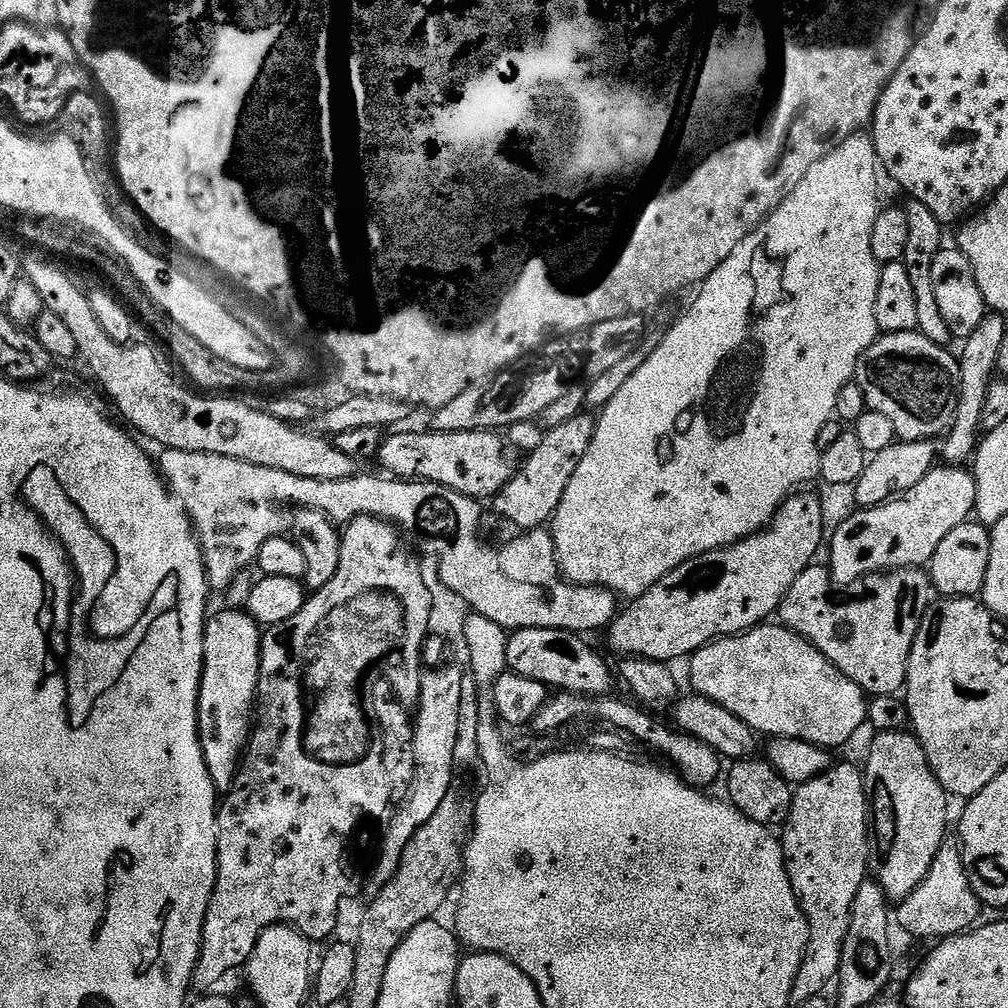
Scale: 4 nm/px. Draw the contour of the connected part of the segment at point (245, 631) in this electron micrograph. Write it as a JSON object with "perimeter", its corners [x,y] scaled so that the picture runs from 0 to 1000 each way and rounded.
{"perimeter":[[[245,606],[218,607],[207,610],[202,621],[202,668],[198,678],[198,695],[196,696],[196,720],[198,721],[198,739],[208,764],[215,787],[225,788],[230,783],[234,766],[238,763],[239,753],[246,741],[252,721],[252,703],[254,701],[254,682],[258,672],[258,633],[259,620]]]}

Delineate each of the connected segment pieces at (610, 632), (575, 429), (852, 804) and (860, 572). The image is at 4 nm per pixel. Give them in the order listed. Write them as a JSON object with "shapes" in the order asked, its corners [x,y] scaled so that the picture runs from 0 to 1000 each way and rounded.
{"shapes":[[[[787,490],[774,501],[774,505],[770,511],[766,513],[765,520],[761,521],[760,526],[749,528],[747,532],[741,532],[738,536],[733,536],[730,540],[724,540],[720,544],[710,544],[706,548],[697,548],[695,552],[689,552],[684,556],[680,556],[677,562],[669,563],[665,569],[661,569],[653,577],[649,577],[649,581],[645,581],[645,585],[641,585],[641,589],[630,592],[626,596],[627,599],[623,604],[616,606],[611,614],[603,620],[601,630],[603,630],[603,639],[612,647],[612,652],[622,653],[624,651],[636,651],[642,655],[657,655],[660,657],[668,657],[667,655],[678,656],[680,653],[686,652],[688,647],[691,647],[693,643],[700,639],[706,638],[707,635],[715,634],[719,631],[731,631],[734,627],[740,627],[743,623],[749,623],[761,616],[763,613],[771,610],[774,599],[780,593],[780,589],[784,585],[784,581],[788,581],[788,577],[792,573],[792,569],[796,569],[801,563],[807,563],[810,547],[813,544],[813,539],[818,539],[819,528],[817,532],[817,504],[806,492],[794,492],[795,490]]],[[[574,411],[567,417],[541,428],[534,446],[523,449],[520,461],[509,467],[500,487],[490,493],[492,508],[500,516],[505,516],[512,526],[527,526],[543,521],[548,511],[558,498],[558,490],[562,490],[562,482],[565,482],[565,474],[569,466],[573,466],[573,458],[585,446],[587,432],[591,426],[591,417],[581,411]]],[[[826,757],[821,765],[804,776],[793,779],[786,788],[786,803],[781,817],[776,821],[778,854],[788,879],[788,887],[794,893],[794,901],[802,916],[802,938],[784,982],[787,994],[803,992],[805,988],[816,988],[828,973],[835,954],[835,938],[839,935],[839,923],[843,923],[843,903],[855,875],[863,869],[863,788],[857,782],[857,767],[845,758]]],[[[927,462],[903,486],[894,488],[892,492],[880,496],[866,504],[853,504],[846,512],[841,512],[829,524],[829,529],[824,529],[825,549],[821,556],[825,559],[823,575],[829,579],[845,579],[856,571],[868,572],[870,569],[884,567],[890,563],[907,563],[917,562],[927,554],[927,548],[934,541],[935,536],[942,526],[958,519],[968,506],[968,473],[963,467],[959,468],[956,462]]]]}

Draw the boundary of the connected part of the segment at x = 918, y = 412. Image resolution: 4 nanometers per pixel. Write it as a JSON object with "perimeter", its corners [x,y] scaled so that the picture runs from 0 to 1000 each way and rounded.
{"perimeter":[[[908,328],[874,332],[855,351],[847,379],[855,383],[862,406],[883,415],[894,438],[933,435],[944,424],[944,416],[948,414],[952,359],[940,348],[938,342],[923,339],[923,335]]]}

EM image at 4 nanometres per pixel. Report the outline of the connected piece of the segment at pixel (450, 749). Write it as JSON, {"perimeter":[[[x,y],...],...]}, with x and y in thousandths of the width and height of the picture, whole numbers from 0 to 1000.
{"perimeter":[[[444,657],[418,670],[415,691],[417,703],[411,706],[411,748],[414,752],[414,764],[405,790],[392,803],[387,815],[389,829],[385,831],[385,844],[378,846],[377,854],[371,857],[371,864],[367,869],[370,882],[381,881],[383,875],[391,871],[397,858],[397,848],[403,843],[407,831],[411,831],[413,824],[423,819],[427,812],[431,812],[435,800],[438,800],[440,793],[449,785],[448,765],[452,766],[454,762],[450,752],[450,740],[453,739],[454,733],[454,704],[457,699],[458,673],[461,668],[459,662],[455,663],[454,660]]]}

